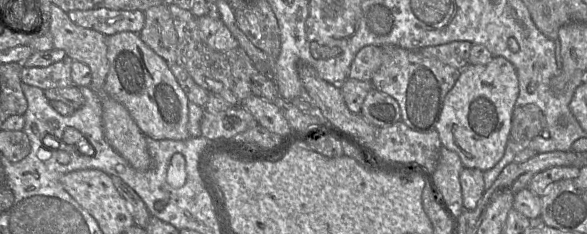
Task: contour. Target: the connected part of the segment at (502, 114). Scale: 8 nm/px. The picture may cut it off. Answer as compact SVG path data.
M501 56L493 57L487 64L468 64L447 93L441 114L436 123L443 147L456 152L463 166L482 171L493 168L503 157L511 130L512 114L519 94L519 82L514 65Z

